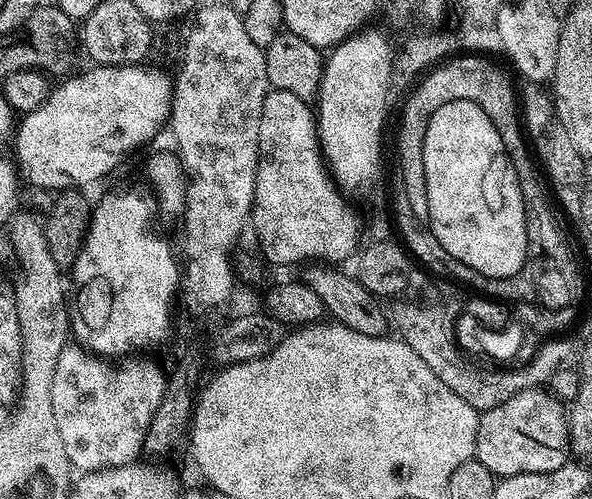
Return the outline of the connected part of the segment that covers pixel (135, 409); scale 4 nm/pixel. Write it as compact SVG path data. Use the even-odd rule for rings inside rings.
M67 346L59 354L59 362L53 367L52 378L52 407L55 410L55 420L58 422L59 435L65 441L68 447L69 457L73 463L74 469L78 473L96 472L99 468L114 468L119 464L132 464L138 459L137 455L142 455L147 432L151 426L155 414L165 397L165 385L167 383L166 373L161 373L161 368L153 360L125 360L122 364L112 364L114 362L109 358L102 358L97 354L90 354L84 347L73 348Z

